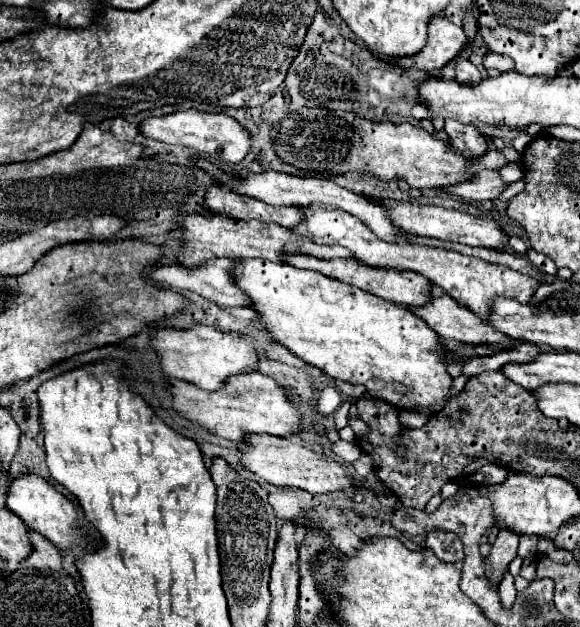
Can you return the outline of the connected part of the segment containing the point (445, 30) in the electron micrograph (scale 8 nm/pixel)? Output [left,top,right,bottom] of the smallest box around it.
[392,17,468,75]

